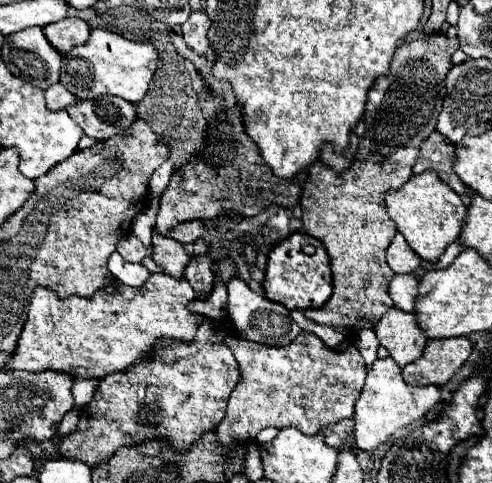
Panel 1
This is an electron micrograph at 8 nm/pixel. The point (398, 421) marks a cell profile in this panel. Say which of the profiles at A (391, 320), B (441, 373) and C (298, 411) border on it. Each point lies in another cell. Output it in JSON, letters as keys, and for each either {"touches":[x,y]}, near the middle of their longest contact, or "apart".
{"A":{"touches":[395,361]},"B":{"touches":[414,384]},"C":{"touches":[359,393]}}

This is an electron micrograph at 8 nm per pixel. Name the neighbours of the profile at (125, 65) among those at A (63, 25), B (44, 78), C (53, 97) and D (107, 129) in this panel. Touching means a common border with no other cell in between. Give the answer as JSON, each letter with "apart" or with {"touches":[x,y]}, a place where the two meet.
{"A":{"touches":[78,45]},"B":{"touches":[59,68]},"C":{"touches":[68,90]},"D":{"touches":[109,94]}}

